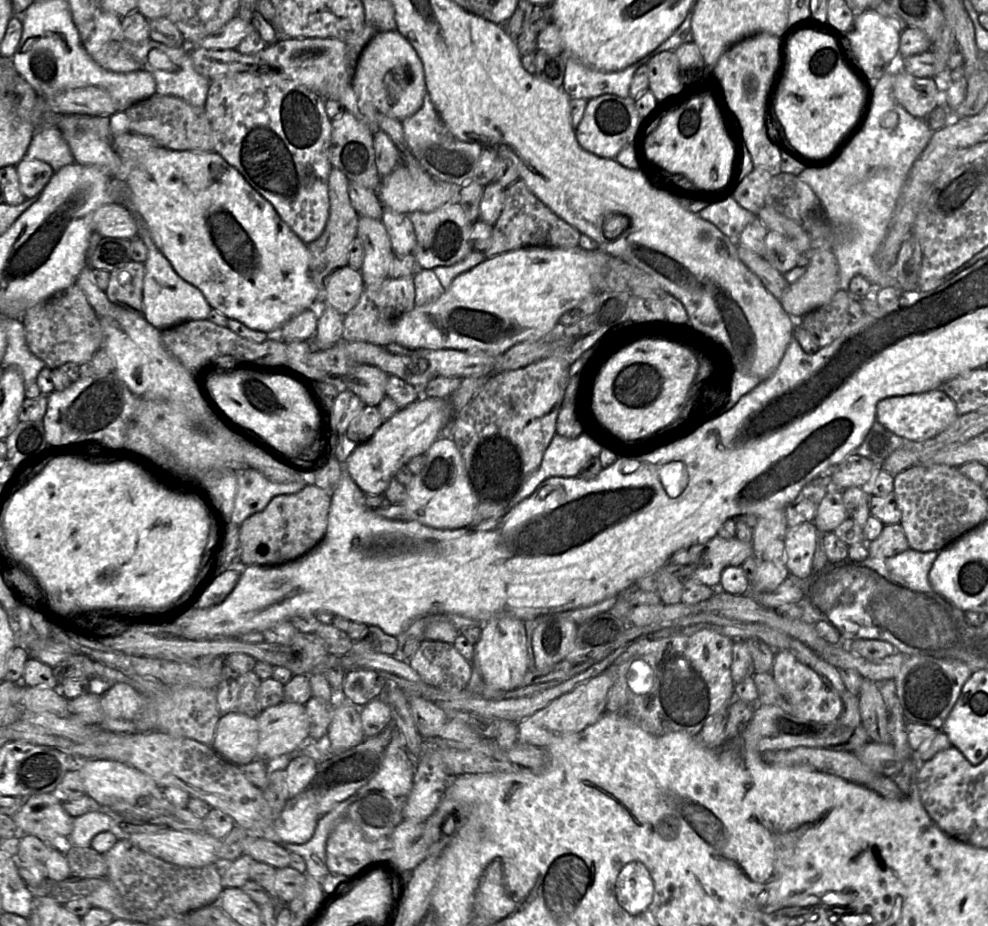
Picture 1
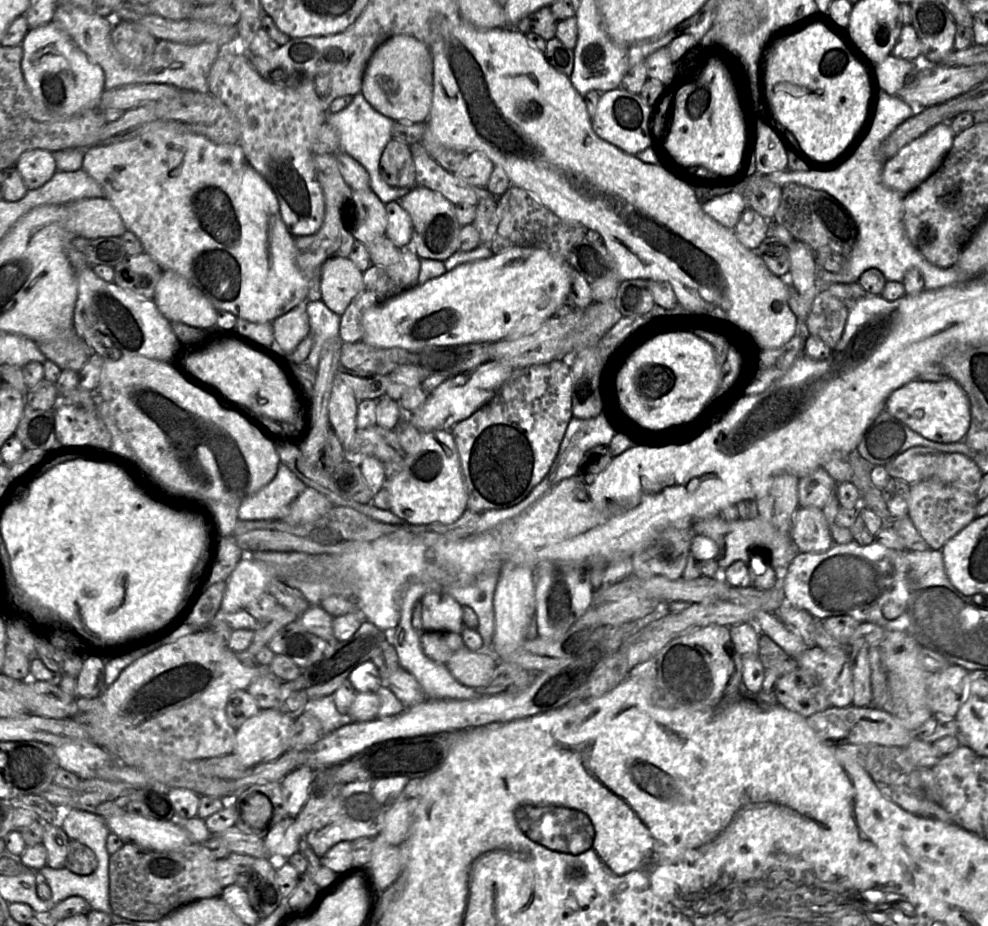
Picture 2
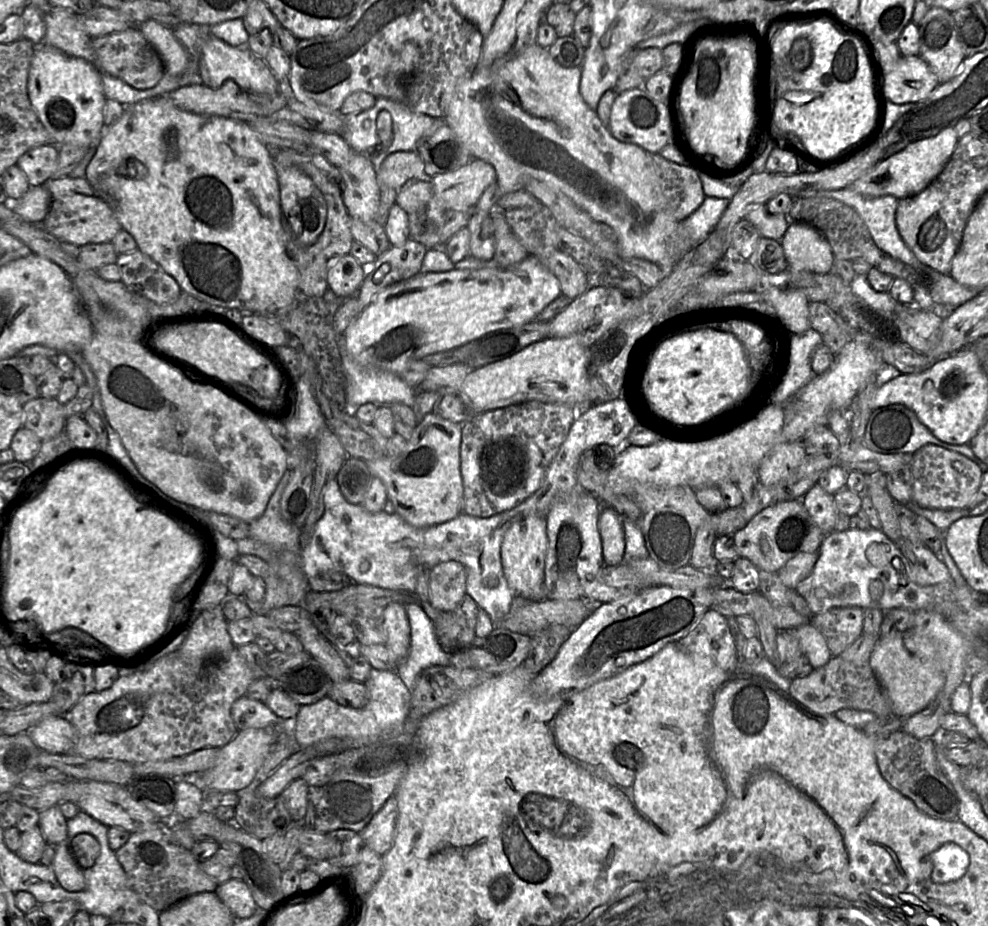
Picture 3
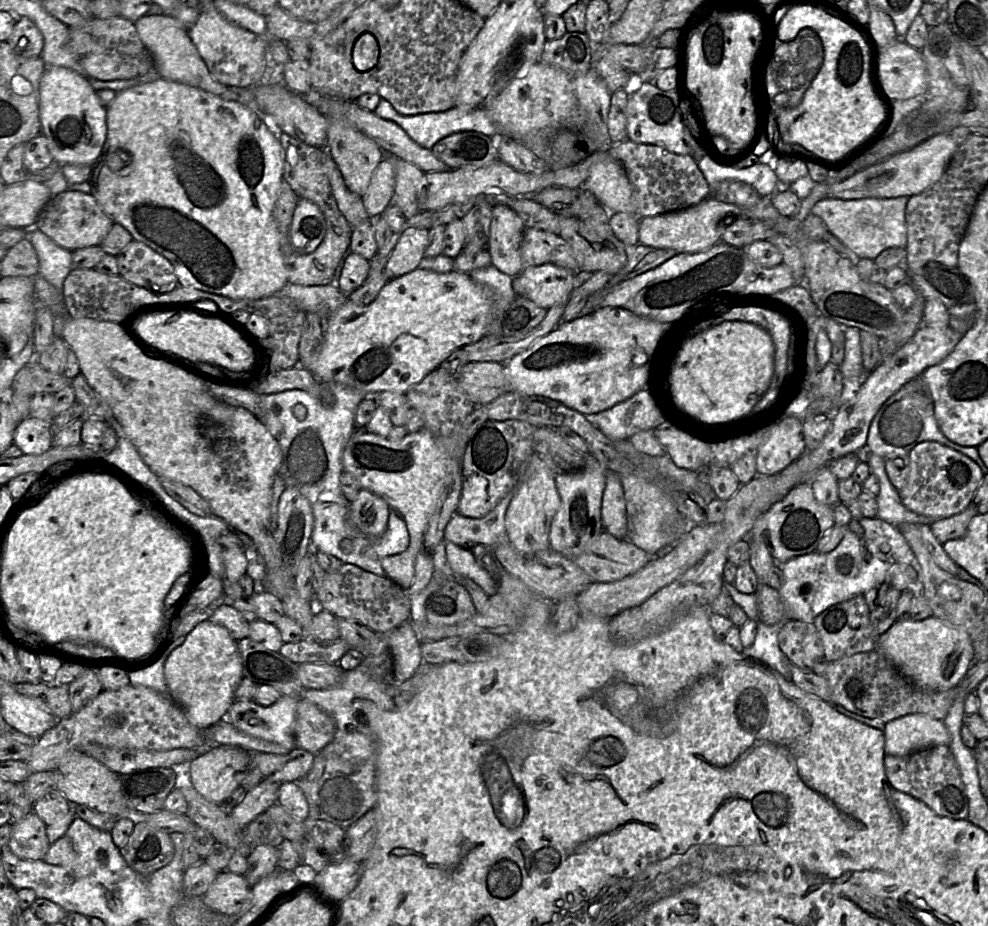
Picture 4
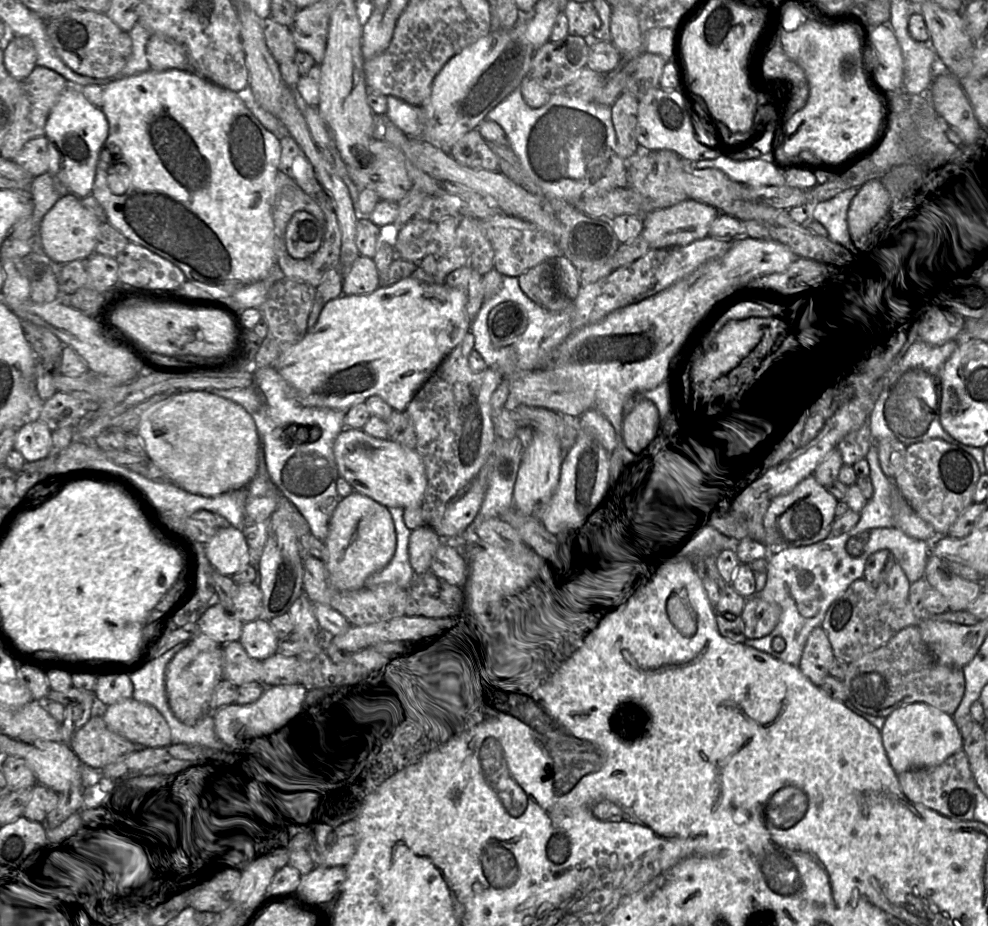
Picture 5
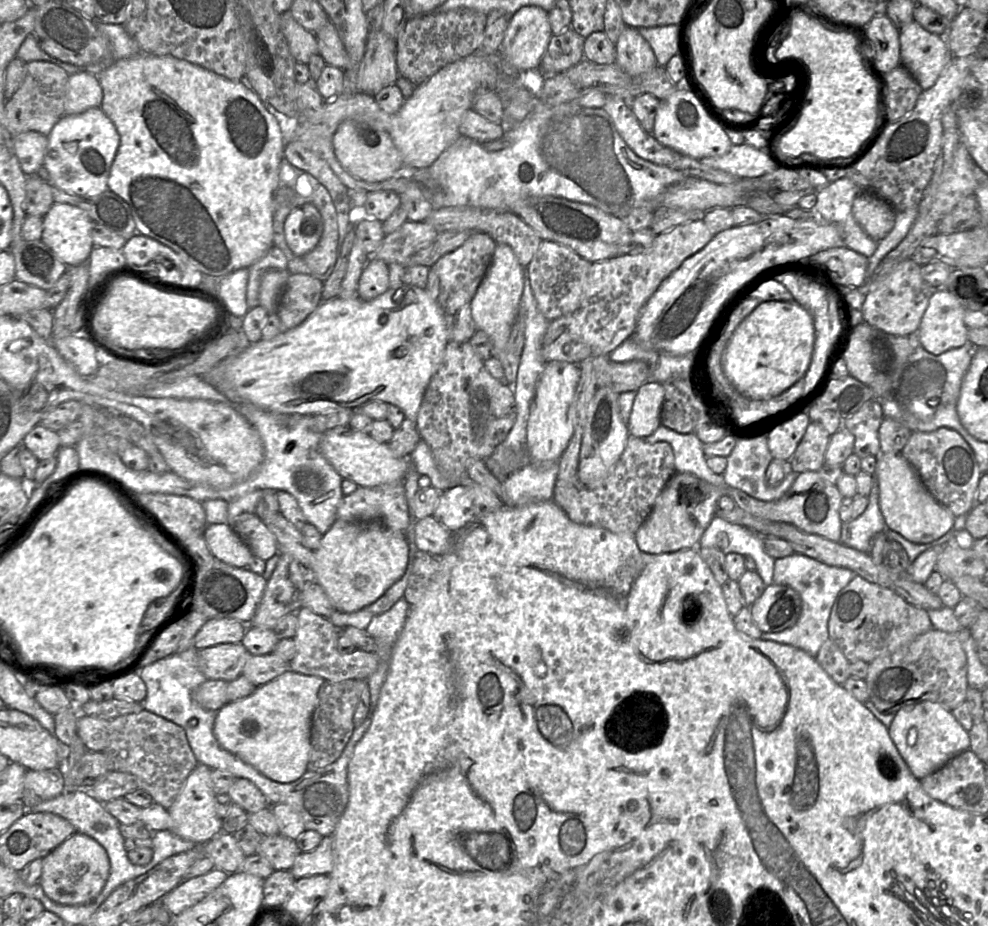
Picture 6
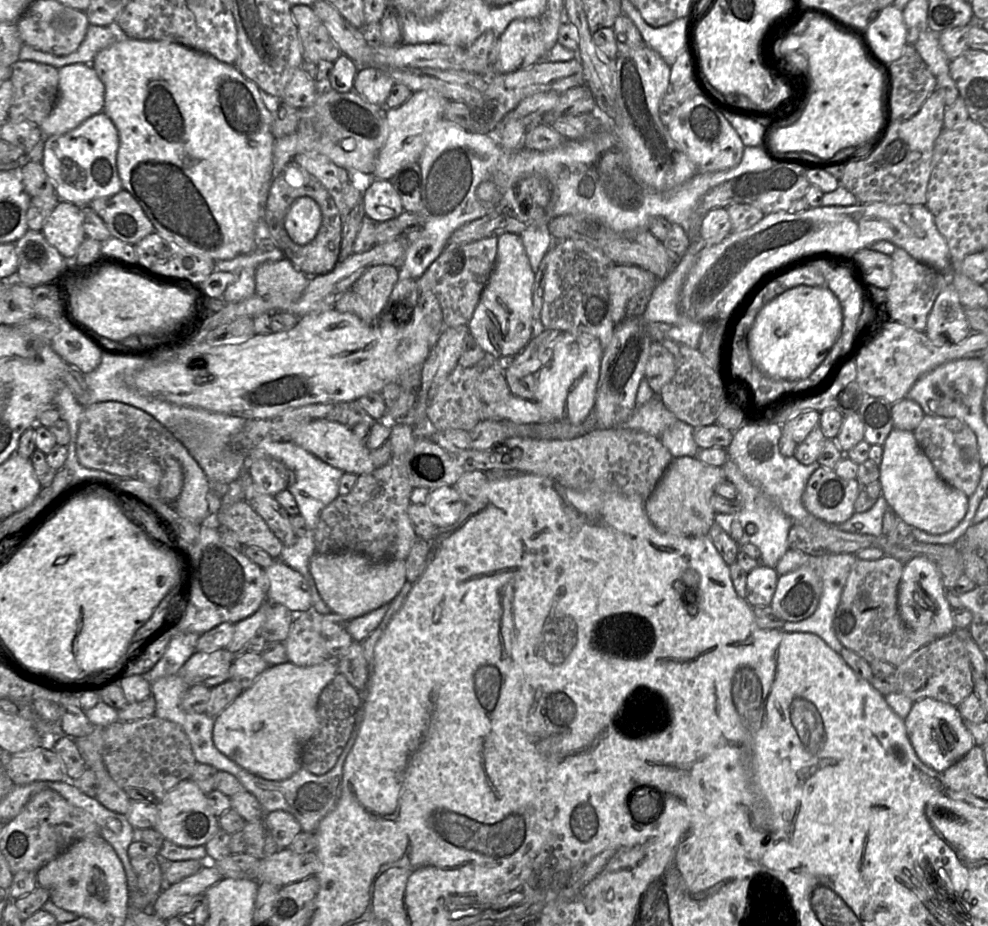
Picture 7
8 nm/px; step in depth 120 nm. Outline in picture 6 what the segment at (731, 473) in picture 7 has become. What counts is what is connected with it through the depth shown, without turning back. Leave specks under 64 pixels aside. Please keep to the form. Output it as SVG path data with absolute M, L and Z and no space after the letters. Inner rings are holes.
M715 515L700 538L698 547L692 549L699 552L702 548L716 548L725 555L738 553L752 557L766 587L773 584L775 559L766 554L764 538L747 528Z

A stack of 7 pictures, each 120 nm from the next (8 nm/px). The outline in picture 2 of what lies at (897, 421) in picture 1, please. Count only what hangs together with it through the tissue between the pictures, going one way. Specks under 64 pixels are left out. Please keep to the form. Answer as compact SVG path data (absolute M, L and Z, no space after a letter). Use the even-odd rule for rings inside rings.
M949 378L941 382L911 381L894 390L885 402L885 411L922 437L936 443L964 441L971 423L970 403L960 385Z

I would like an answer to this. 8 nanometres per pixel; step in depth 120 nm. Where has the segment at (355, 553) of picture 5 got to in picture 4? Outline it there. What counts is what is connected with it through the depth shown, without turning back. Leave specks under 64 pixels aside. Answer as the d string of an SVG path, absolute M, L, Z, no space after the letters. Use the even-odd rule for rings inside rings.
M362 489L350 504L351 521L363 533L381 537L386 532L391 508L382 497Z

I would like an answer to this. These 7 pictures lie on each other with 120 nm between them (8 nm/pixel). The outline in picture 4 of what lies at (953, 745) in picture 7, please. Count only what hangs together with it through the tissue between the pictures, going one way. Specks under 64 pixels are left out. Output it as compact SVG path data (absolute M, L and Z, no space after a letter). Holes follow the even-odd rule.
M908 714L885 723L885 754L905 756L936 745L949 746L943 720L923 714Z

